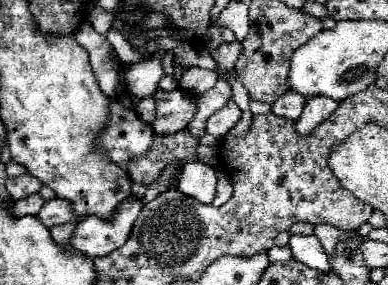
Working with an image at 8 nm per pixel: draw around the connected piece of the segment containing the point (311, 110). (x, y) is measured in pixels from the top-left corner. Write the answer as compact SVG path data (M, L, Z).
M312 96L312 100L306 100L306 106L302 110L302 116L296 120L296 130L300 134L312 132L336 108L338 108L338 102L336 100L328 100L326 96Z

